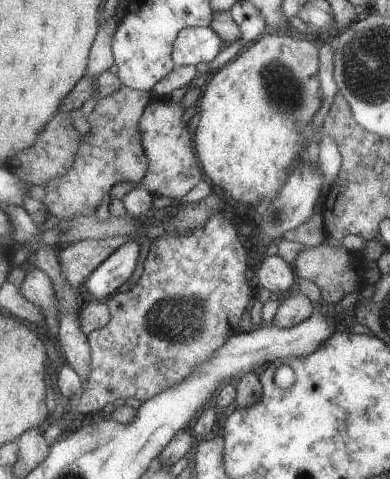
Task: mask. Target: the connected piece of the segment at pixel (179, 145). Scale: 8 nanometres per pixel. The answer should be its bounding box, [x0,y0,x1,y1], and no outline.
[109,98,202,200]

